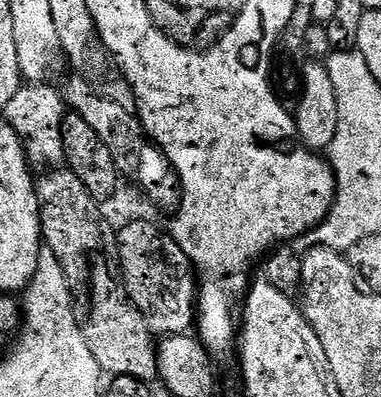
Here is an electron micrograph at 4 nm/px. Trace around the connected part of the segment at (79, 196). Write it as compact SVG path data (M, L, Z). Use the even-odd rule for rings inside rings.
M65 166L42 178L40 176L35 187L40 202L42 241L59 259L65 271L75 272L84 266L85 254L95 249L101 240L101 230L94 210L97 203L85 184Z

